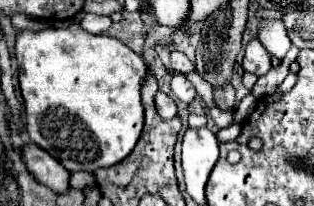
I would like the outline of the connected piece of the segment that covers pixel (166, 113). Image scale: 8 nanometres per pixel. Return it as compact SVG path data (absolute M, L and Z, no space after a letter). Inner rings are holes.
M158 91L154 97L154 103L156 103L156 111L162 119L174 119L176 117L176 103L172 101L172 97Z

